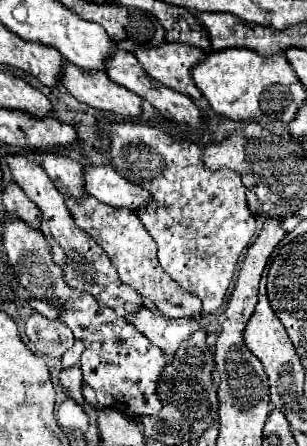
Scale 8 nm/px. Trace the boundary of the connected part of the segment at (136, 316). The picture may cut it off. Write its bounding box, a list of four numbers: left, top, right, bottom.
[127,305,199,355]

